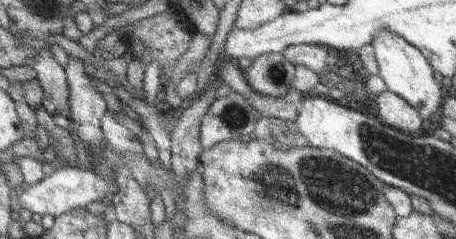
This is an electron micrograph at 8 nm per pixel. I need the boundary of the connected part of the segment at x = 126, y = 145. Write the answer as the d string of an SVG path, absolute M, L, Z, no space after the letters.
M110 110L103 118L102 126L106 135L107 143L110 144L120 155L138 153L145 155L143 143L139 136L125 126L125 123L117 121L117 117Z

